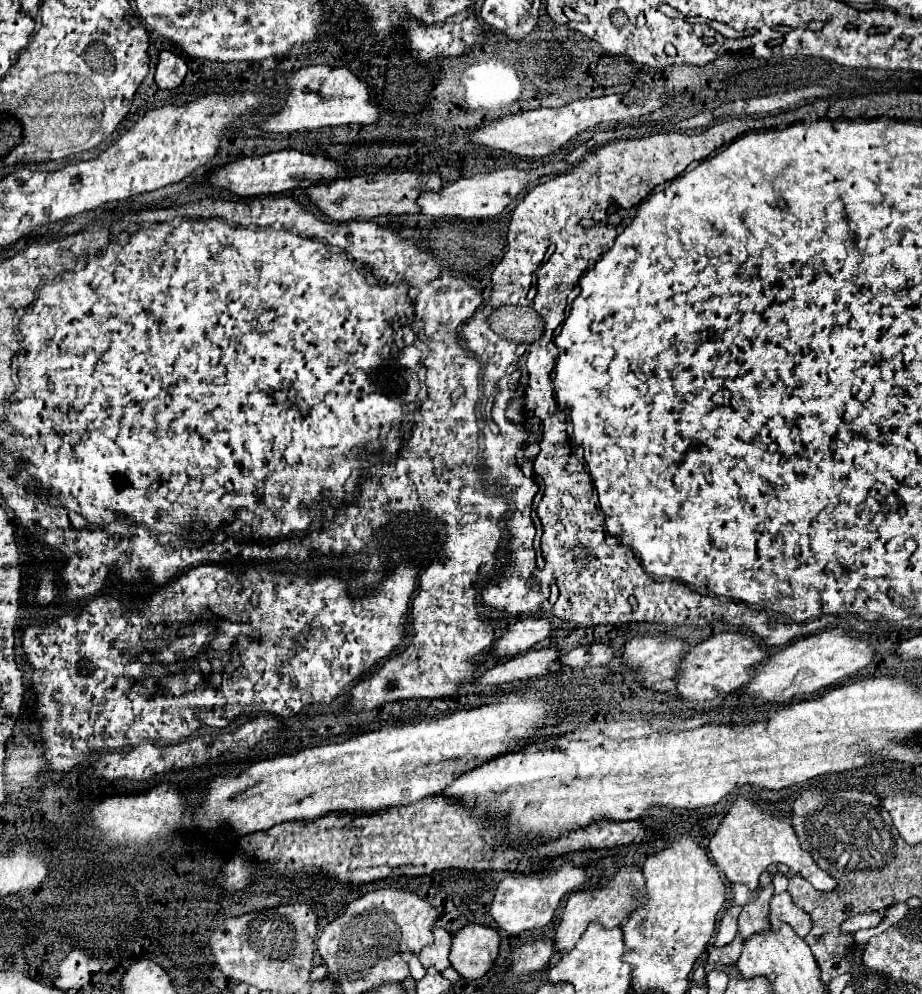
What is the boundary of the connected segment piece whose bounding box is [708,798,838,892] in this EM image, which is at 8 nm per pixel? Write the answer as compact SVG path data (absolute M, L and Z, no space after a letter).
M738 798L732 804L728 816L722 820L720 830L714 834L708 848L714 864L724 872L724 876L732 884L746 884L750 890L758 888L758 878L770 864L786 864L792 874L802 874L820 892L832 892L838 888L838 882L820 870L814 858L800 848L796 832L786 820L770 816L744 798Z

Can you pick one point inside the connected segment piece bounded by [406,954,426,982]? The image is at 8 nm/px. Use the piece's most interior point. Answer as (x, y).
(416, 968)

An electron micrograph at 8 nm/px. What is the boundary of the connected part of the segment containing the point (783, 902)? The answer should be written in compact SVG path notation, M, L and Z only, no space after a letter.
M782 892L782 894L774 896L770 918L772 918L774 928L778 928L780 924L790 924L800 938L804 938L812 928L810 916L800 906L796 906L792 902L792 896L788 892Z

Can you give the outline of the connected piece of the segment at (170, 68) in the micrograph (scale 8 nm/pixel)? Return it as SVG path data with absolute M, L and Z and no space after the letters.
M164 50L160 52L160 60L156 66L156 84L162 90L178 88L186 76L186 70L186 62L180 56Z

